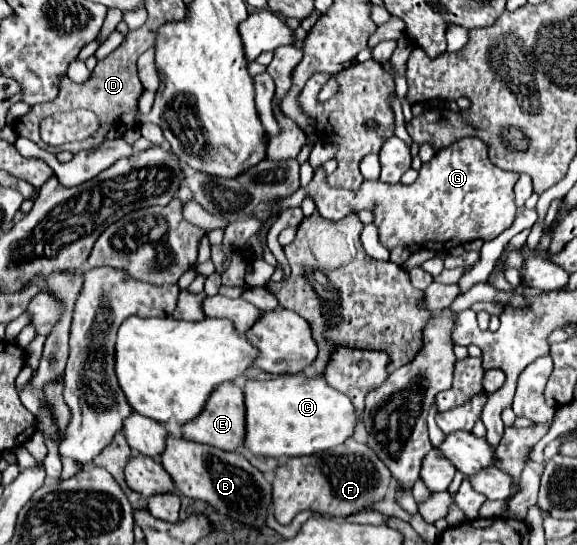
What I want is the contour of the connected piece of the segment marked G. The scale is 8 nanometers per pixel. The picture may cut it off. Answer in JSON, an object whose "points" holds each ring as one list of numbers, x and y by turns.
{"points":[[462,137,460,141,454,141,452,145,448,145,448,149,440,149,440,153,436,153,430,163,424,163,420,169,420,177,412,185,402,185,402,183,388,185,382,181,364,181,358,193,344,191,344,189,330,189,330,187,326,187,326,172,319,167,306,189,298,189,296,193,292,193,290,197,286,197,282,201,282,209,296,207,302,203,302,199,306,195,310,195,314,199,320,215,329,220,337,221,350,215,351,212,372,211,374,225,378,227,380,243,388,251,392,251,394,247,418,245,418,247,424,247,430,251,444,253,444,251,448,251,448,245,452,249,452,247,458,247,458,245,462,245,466,241,474,241,474,239,490,241,512,225,512,221,516,217,512,187,514,187,516,179,518,177,514,171,502,171,490,163,488,145,480,137]]}

